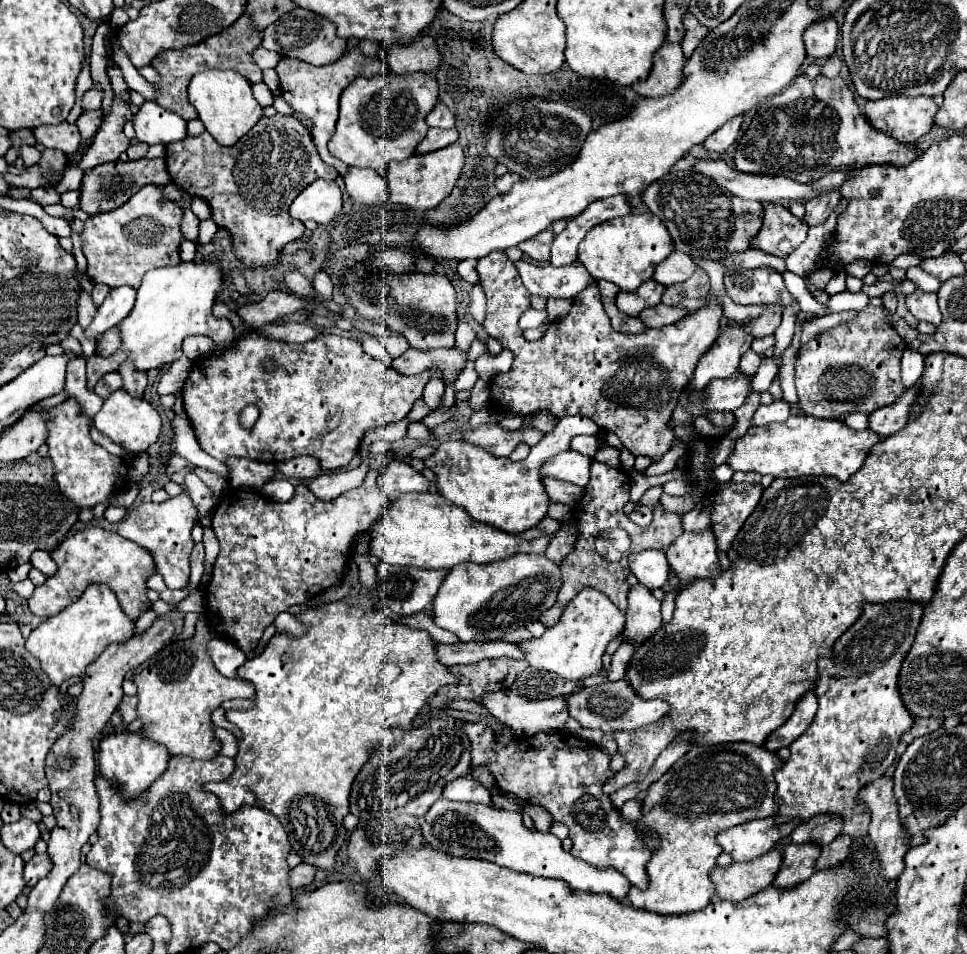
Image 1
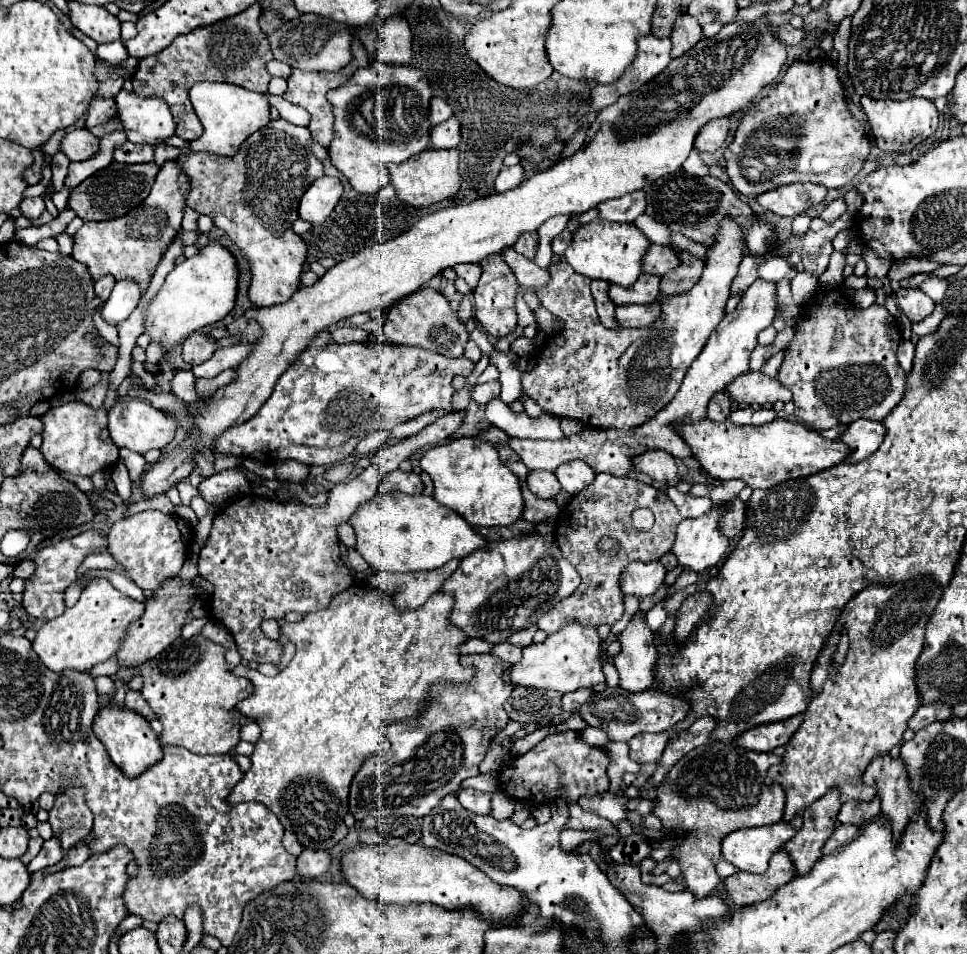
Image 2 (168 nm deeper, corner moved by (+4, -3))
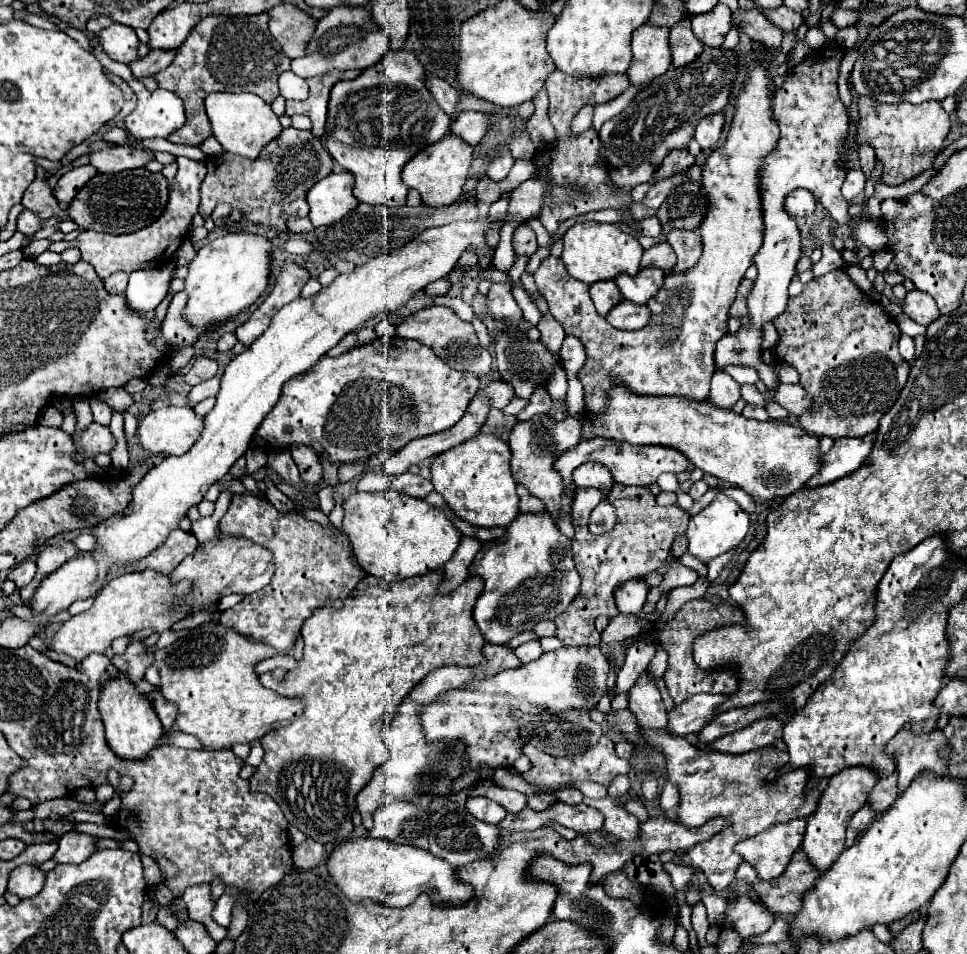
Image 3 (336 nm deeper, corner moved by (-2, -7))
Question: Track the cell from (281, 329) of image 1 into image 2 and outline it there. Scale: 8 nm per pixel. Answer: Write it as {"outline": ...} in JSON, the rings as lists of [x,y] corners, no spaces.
{"outline":[[[247,343],[247,345],[229,345],[229,347],[223,347],[223,349],[217,349],[209,361],[205,361],[201,365],[195,365],[191,371],[193,371],[195,377],[211,379],[225,369],[237,367],[249,355],[251,347],[253,345]]]}

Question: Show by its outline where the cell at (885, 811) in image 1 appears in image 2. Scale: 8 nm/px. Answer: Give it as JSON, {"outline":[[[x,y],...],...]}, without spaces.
{"outline":[[[889,753],[877,755],[869,763],[863,781],[877,785],[881,811],[889,817],[893,833],[901,835],[911,815],[921,805],[921,797],[909,787],[909,773],[905,761],[901,757],[891,757]]]}

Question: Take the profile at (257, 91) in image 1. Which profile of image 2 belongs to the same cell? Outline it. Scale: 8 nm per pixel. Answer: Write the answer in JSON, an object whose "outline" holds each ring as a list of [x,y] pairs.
{"outline":[[[267,95],[269,99],[269,105],[271,107],[277,107],[277,111],[281,113],[281,117],[289,123],[295,123],[295,125],[307,125],[309,123],[309,113],[303,109],[303,107],[297,107],[289,101],[285,101],[283,97],[275,97],[275,95]]]}

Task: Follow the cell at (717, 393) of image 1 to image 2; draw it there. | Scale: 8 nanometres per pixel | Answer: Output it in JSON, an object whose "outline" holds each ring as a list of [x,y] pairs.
{"outline":[[[761,371],[737,377],[737,381],[727,385],[727,391],[731,399],[739,405],[767,405],[775,401],[791,401],[791,391],[781,385],[779,379],[771,379]]]}

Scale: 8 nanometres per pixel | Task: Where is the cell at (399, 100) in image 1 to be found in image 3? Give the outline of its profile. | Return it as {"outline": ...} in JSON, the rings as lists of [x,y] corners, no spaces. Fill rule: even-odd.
{"outline":[[[389,49],[379,63],[365,69],[357,79],[339,81],[331,89],[325,147],[331,157],[355,177],[353,195],[359,201],[387,207],[405,205],[409,189],[401,179],[403,167],[449,131],[451,117],[439,109],[425,81],[425,69],[411,51]],[[339,125],[351,133],[351,145],[335,137],[335,127]]]}

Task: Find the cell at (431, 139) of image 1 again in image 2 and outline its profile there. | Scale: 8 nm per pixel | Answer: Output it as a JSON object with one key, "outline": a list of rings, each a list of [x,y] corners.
{"outline":[[[455,117],[443,121],[441,125],[431,129],[431,147],[433,149],[451,149],[457,147],[461,141],[461,125]]]}

